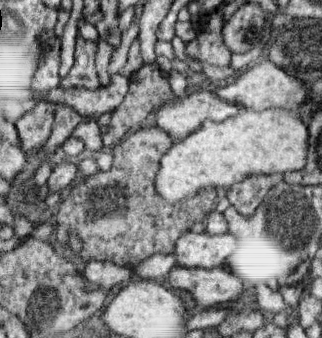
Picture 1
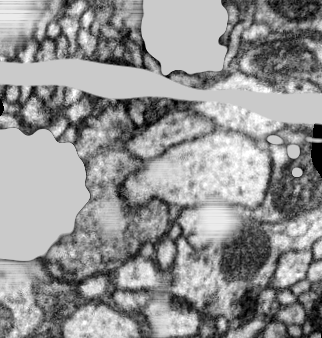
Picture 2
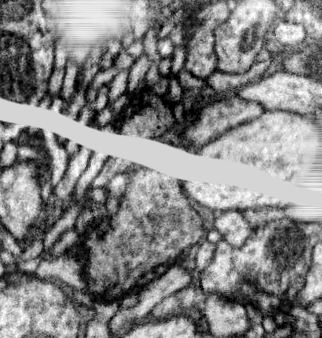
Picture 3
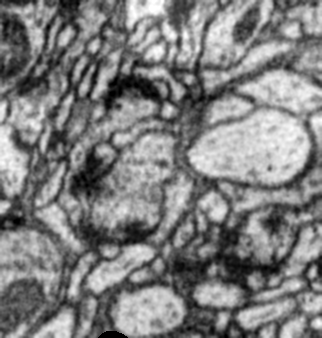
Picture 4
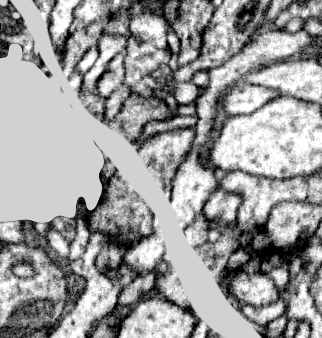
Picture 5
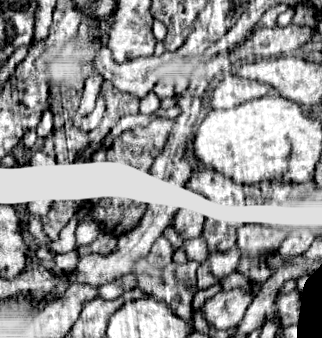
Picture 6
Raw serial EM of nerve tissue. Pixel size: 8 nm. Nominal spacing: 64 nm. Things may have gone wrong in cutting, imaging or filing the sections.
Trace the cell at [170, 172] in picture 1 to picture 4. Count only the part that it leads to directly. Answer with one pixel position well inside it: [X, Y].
[272, 149]

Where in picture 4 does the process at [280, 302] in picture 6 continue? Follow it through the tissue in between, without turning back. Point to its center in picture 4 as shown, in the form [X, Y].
[312, 305]

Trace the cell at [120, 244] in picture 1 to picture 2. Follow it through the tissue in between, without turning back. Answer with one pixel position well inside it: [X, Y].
[88, 232]

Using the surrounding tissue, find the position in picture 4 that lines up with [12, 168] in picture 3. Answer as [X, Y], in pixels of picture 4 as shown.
[5, 120]

